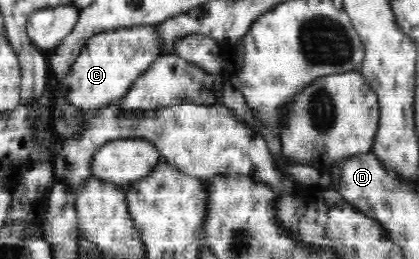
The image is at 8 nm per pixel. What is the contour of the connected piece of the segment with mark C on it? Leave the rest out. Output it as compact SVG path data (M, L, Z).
M155 24L103 30L88 40L71 65L70 72L63 78L66 102L87 113L120 101L130 90L132 83L150 68L160 54Z

